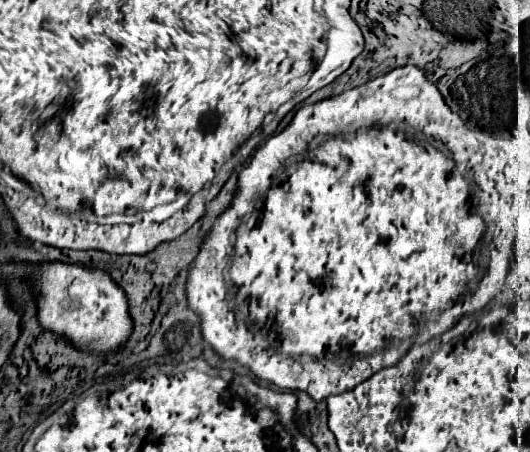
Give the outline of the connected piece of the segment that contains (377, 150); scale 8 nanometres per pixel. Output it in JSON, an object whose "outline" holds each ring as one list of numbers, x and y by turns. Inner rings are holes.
{"outline":[[410,64,396,68,340,96,322,100,312,106,304,106,300,112,302,114,298,114,284,132,268,138,262,146,258,147,249,165,238,174,234,202,224,212,224,216,220,216,216,222,212,223,210,231,204,237,204,242,190,266,186,292,188,292,190,308,202,318,204,340,212,344,212,348,222,358,226,360,234,358,242,366,248,366,258,378,272,382,274,386,282,390,304,390,316,402,320,402,332,394,352,390,354,386,368,380,372,374,376,374,384,366,394,366,408,352,412,344,428,342,432,336,438,336,444,330,450,330,462,314,482,310,498,294,504,280,504,266,492,268,492,264,496,266,496,262,492,262,496,258,486,238,496,236,496,230,502,230,502,236,496,236,496,238,504,246,504,256,510,256,508,250,512,246,514,226,498,228,496,224,482,220,482,214,478,212,480,208,478,208,476,192,472,186,474,162,484,162,484,156,480,158,480,154,476,152,476,148,480,146,476,146,474,142,474,140,480,140,482,132,478,128,470,130,464,126,460,116,454,114,444,104,444,98,440,96,438,88,424,76,420,68],[255,211,258,212,256,224,254,224,254,216,243,222,244,216,250,216]]}

